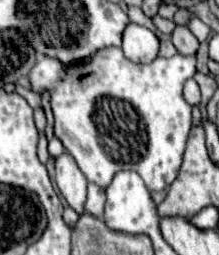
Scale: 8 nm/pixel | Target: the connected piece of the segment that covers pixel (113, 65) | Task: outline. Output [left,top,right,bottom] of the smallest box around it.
[29,48,195,192]

